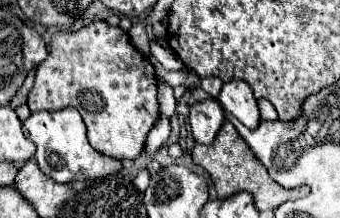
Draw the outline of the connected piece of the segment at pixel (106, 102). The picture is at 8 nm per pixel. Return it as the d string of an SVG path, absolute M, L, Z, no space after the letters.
M95 21L77 33L63 31L53 37L49 57L35 71L35 85L29 93L27 105L31 113L75 107L87 125L87 137L93 149L115 159L135 159L141 155L145 137L159 117L155 67L151 65L149 57L131 45L129 35L121 27L111 27L105 21Z

